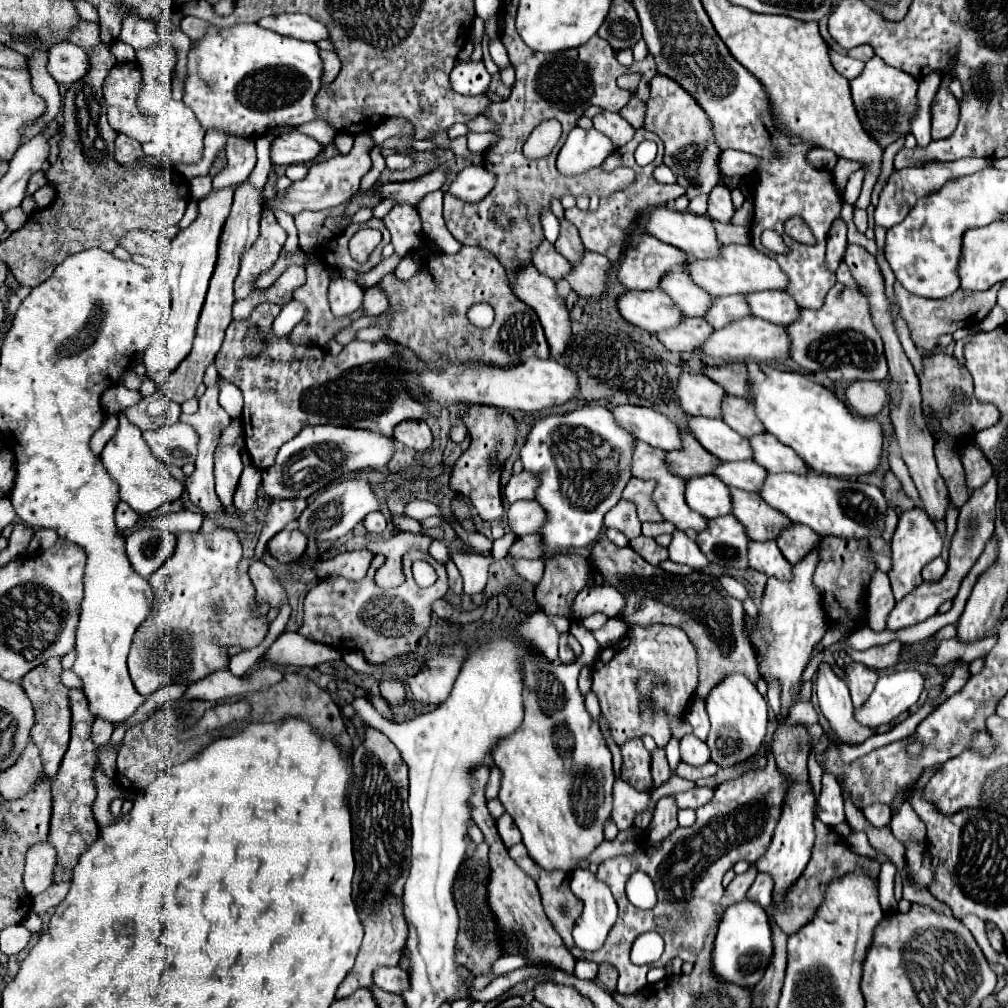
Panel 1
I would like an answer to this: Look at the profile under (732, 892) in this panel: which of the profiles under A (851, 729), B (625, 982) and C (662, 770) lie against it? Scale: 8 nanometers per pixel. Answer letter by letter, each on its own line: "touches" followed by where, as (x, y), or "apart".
A: apart
B: touches (721, 898)
C: apart

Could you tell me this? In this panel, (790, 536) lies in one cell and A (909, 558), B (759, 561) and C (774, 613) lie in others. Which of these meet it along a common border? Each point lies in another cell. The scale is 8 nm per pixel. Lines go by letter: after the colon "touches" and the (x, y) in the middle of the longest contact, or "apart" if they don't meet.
A: apart
B: touches (783, 554)
C: touches (806, 555)

